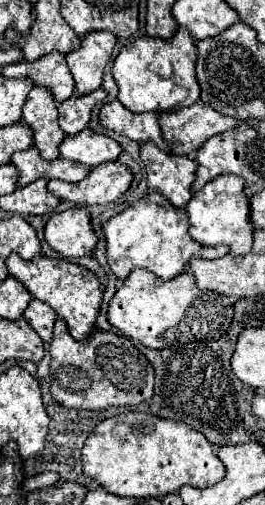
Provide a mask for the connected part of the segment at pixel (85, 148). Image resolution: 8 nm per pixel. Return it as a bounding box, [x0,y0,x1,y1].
[59,129,121,167]

